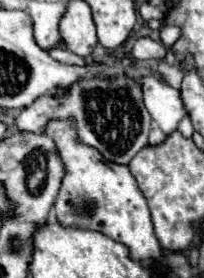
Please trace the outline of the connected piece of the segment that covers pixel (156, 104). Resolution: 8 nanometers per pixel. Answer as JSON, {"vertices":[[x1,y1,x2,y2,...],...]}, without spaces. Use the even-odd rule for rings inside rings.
{"vertices":[[137,76,133,80,141,84,143,100,151,118,165,134,171,134,177,128,179,120,185,116,185,106,181,104,179,90,155,76]]}

